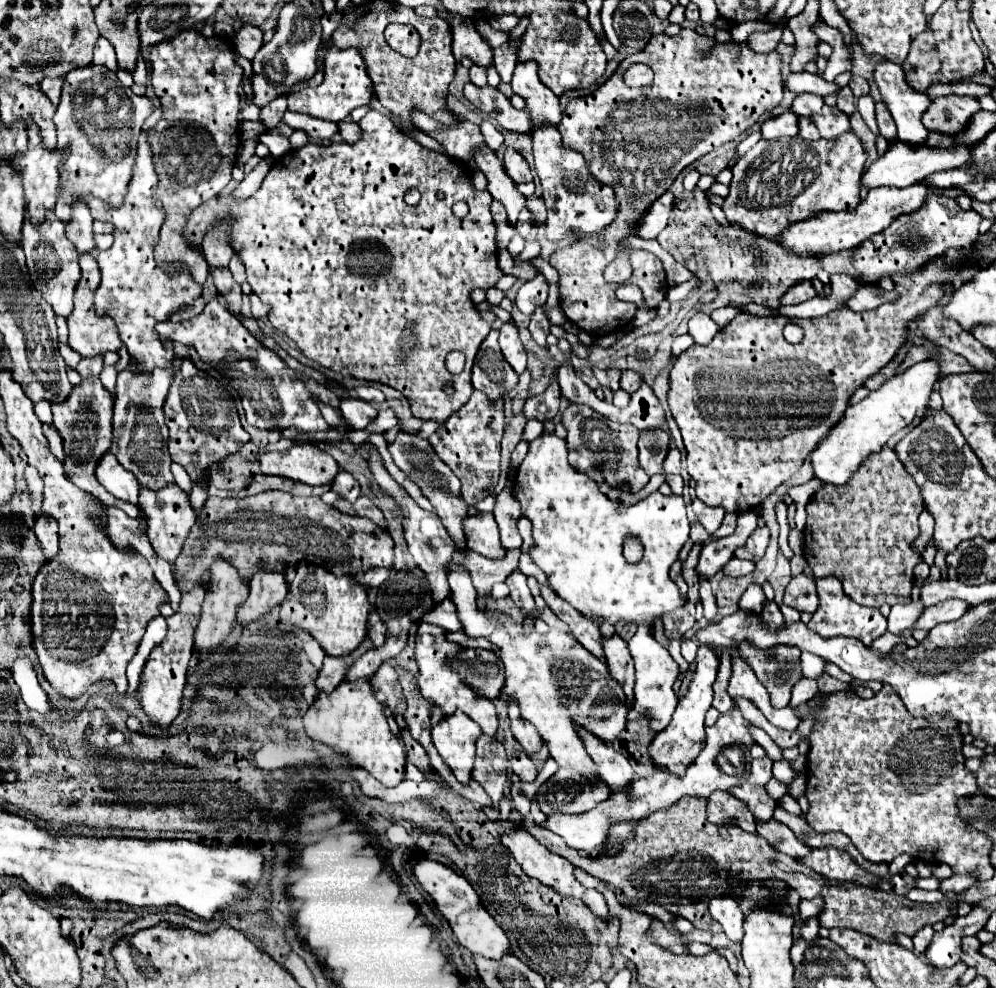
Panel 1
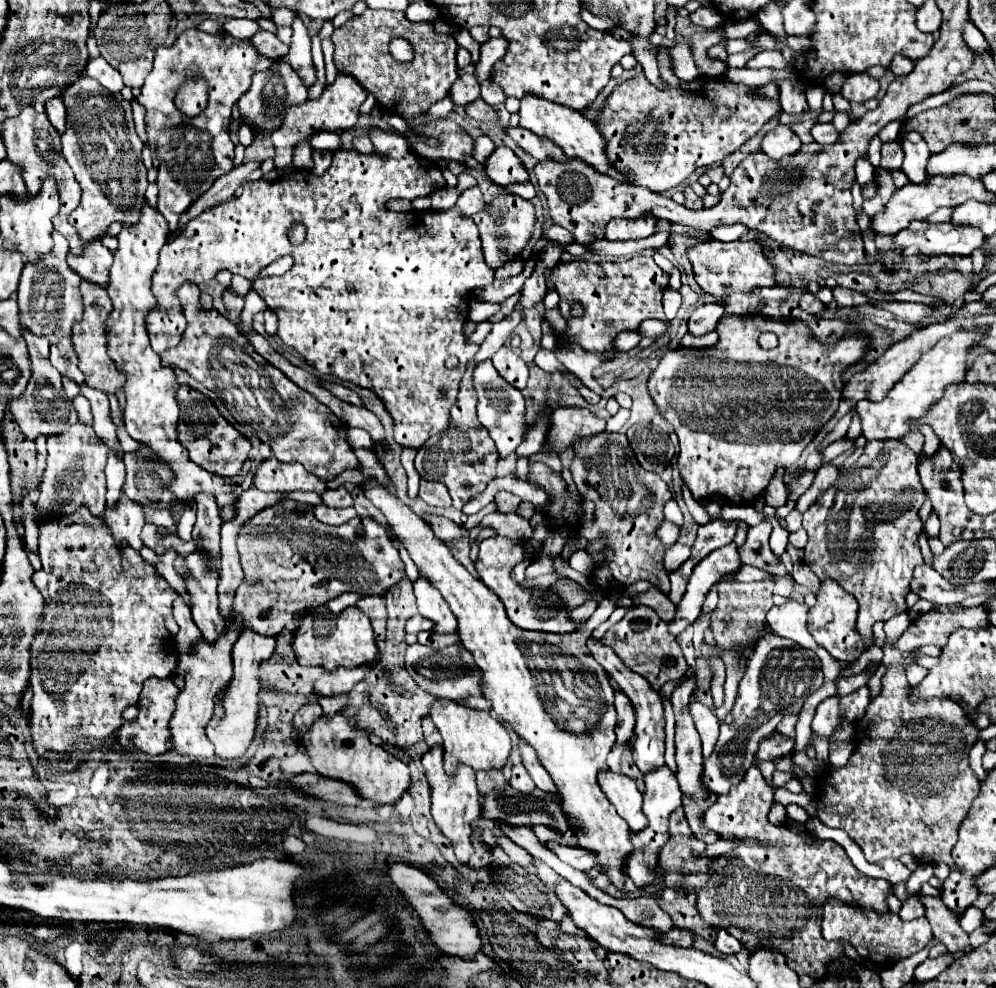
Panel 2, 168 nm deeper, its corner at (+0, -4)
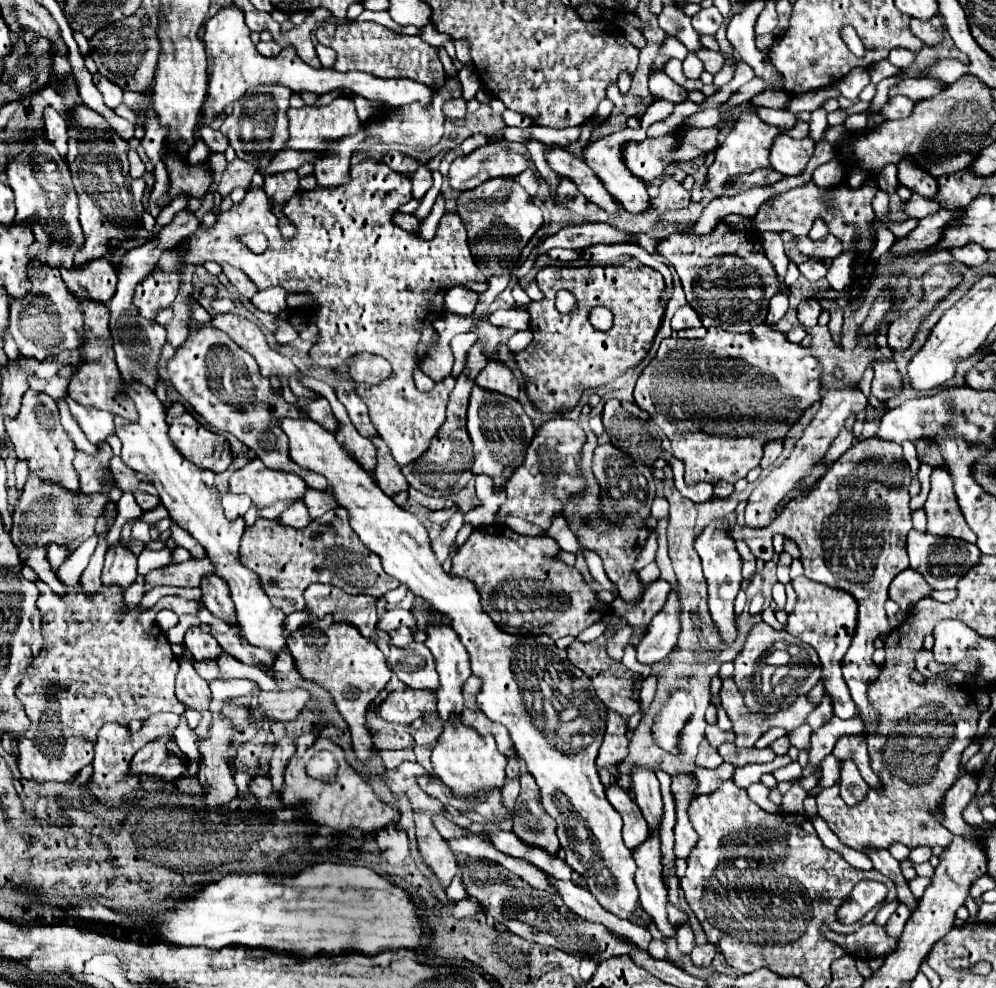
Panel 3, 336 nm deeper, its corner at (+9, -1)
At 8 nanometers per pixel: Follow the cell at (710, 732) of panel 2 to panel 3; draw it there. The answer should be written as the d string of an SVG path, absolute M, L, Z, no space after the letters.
M706 739L700 743L700 751L696 755L696 765L698 767L708 767L708 769L716 769L716 767L722 765L722 757L718 755L716 749L710 747L710 743Z

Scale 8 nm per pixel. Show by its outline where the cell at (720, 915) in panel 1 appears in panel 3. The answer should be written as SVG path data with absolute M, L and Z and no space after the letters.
M704 943L704 945L696 945L690 959L694 967L710 967L714 955L718 953L716 947L712 947L712 943Z

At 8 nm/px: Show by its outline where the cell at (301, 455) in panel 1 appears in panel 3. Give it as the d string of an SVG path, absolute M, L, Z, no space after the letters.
M260 459L248 461L230 477L230 493L244 493L258 509L282 499L302 499L306 483L292 473L270 471Z

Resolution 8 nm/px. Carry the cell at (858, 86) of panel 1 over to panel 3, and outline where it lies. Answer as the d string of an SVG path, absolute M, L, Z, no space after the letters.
M854 67L844 79L838 81L838 89L842 91L844 97L852 99L852 101L858 101L858 93L870 83L870 75L866 69L862 67Z

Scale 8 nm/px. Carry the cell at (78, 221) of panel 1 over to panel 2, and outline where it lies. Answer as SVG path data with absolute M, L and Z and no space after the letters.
M97 238L97 242L89 242L89 246L85 246L81 254L69 252L67 264L77 274L81 274L81 278L105 286L109 280L109 266L113 264L113 254Z

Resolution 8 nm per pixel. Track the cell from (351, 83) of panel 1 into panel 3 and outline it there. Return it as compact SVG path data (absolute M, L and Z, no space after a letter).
M338 97L328 107L290 109L288 119L290 119L290 123L288 123L290 139L286 145L292 149L302 149L302 151L324 151L328 143L356 135L358 129L362 127L362 123L354 111L354 103L348 97Z

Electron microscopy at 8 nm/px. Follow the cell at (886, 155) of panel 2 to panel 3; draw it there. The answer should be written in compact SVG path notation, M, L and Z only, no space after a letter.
M886 165L880 175L878 175L878 183L880 183L880 189L886 191L886 193L892 193L898 189L898 173L896 173L896 167L894 165Z

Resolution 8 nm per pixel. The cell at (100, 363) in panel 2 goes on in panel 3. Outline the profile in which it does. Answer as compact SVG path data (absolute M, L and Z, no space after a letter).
M82 301L80 309L84 313L84 343L82 343L82 349L86 351L88 361L74 371L70 387L68 387L68 395L84 407L110 411L110 413L120 415L120 417L134 423L136 421L136 407L124 395L124 391L120 391L122 379L120 379L120 371L114 363L112 335L110 335L110 327L108 327L108 319L110 319L108 307L104 303L96 303L96 301Z

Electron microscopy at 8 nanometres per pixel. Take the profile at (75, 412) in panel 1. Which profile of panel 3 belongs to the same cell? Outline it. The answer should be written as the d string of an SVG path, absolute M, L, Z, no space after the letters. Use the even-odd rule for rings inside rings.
M30 475L24 491L20 495L20 505L14 509L12 517L14 517L14 527L10 531L10 537L14 541L16 547L48 547L48 543L60 543L66 547L74 549L84 543L88 537L94 535L94 525L98 521L98 517L102 515L102 507L107 501L118 502L122 495L120 488L113 489L109 495L72 495L70 491L66 491L60 485L54 483L44 483L38 475ZM40 499L48 499L52 509L48 511L48 519L44 521L32 521L32 511L34 505Z

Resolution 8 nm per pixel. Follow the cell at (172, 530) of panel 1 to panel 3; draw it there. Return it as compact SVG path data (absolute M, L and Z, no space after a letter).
M192 627L186 631L184 645L196 661L216 661L224 653L216 639L210 633L202 633L200 627Z

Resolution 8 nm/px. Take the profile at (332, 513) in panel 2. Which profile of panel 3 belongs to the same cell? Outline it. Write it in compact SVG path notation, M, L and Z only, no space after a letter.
M294 501L278 519L276 519L280 525L286 525L286 527L294 527L294 529L302 529L310 523L310 517L308 517L308 511L304 507L302 501Z

